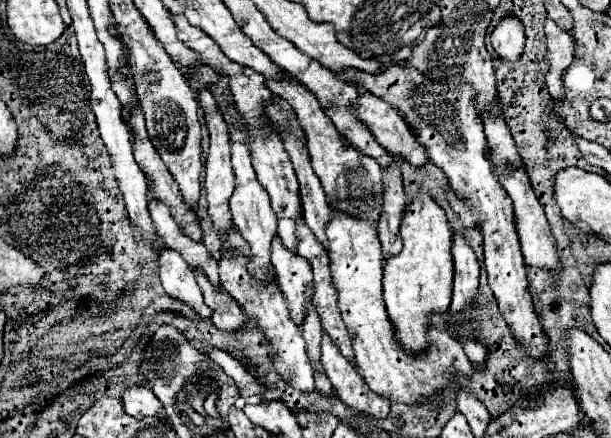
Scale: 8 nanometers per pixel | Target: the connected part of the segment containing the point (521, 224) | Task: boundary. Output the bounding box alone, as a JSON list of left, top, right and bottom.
[482,98,560,270]

